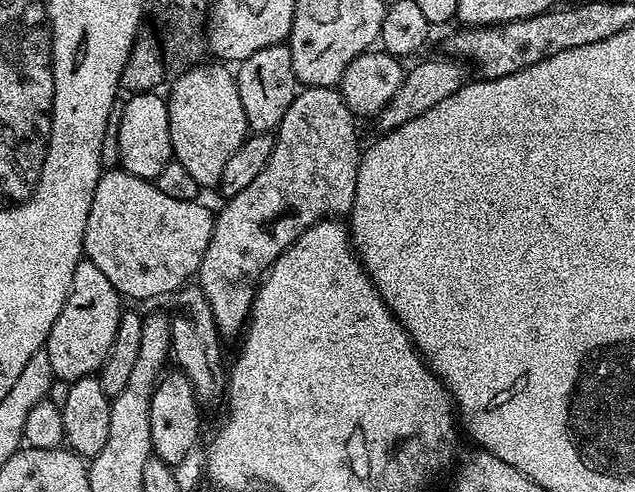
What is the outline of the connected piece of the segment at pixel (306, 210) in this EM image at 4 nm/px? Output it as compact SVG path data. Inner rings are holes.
M315 85L303 88L292 99L292 107L288 107L288 111L284 111L284 119L278 124L276 136L274 137L272 155L268 155L268 163L264 167L264 171L260 171L260 175L256 175L256 179L252 179L252 183L248 183L248 187L244 187L244 191L240 191L235 197L229 198L223 208L216 213L211 242L208 243L207 251L204 252L203 261L199 264L197 269L196 284L202 289L204 295L207 297L208 303L211 305L212 315L215 317L215 325L220 334L227 335L227 333L235 333L235 335L238 335L243 332L244 326L250 316L250 308L254 302L254 291L258 288L258 282L262 280L266 270L274 264L274 260L277 259L304 230L308 227L312 227L320 220L338 219L343 215L349 214L352 203L356 199L356 175L358 174L358 158L360 156L360 145L358 149L358 129L354 124L356 124L356 118L354 114L351 113L349 107L344 103L341 92L339 92L337 88L316 87Z

